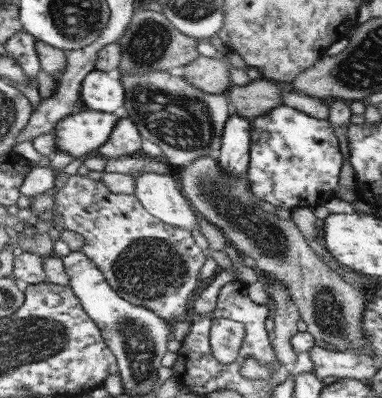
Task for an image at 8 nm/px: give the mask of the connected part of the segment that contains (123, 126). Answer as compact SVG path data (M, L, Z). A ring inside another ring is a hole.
M126 112L121 113L121 119L117 122L109 141L96 152L101 157L123 158L142 149L144 137L138 125Z

